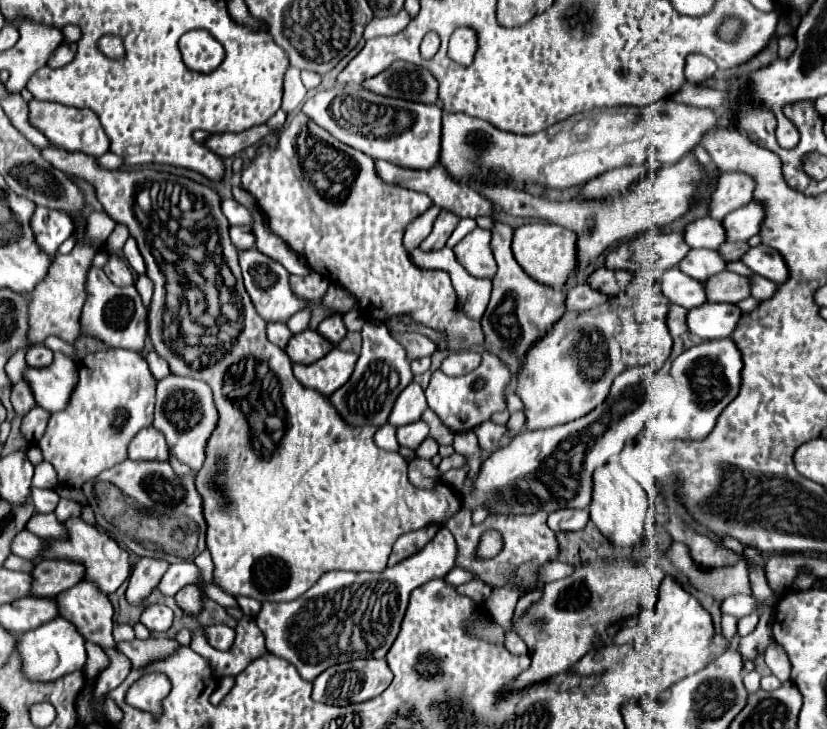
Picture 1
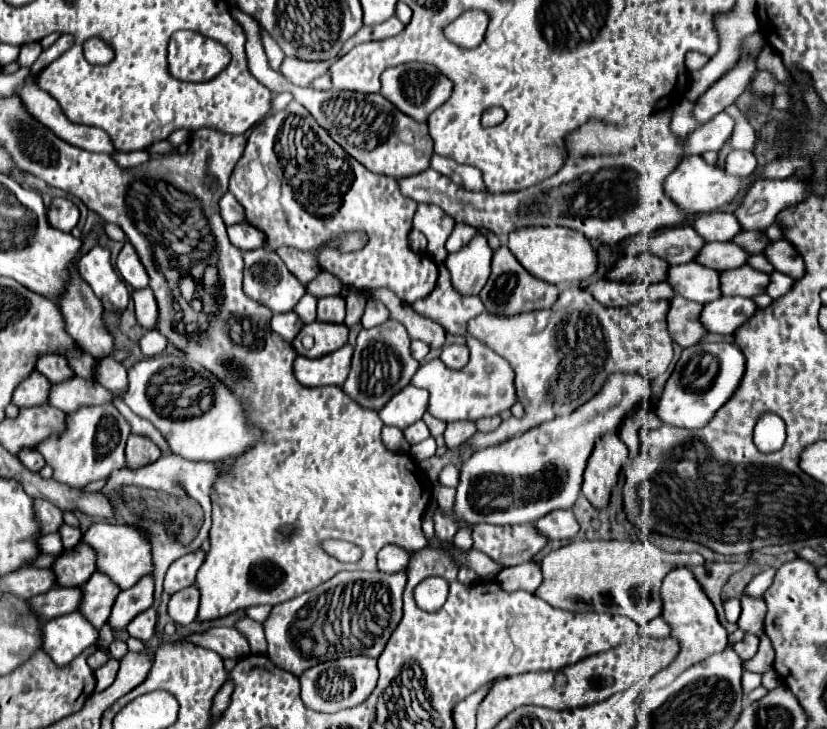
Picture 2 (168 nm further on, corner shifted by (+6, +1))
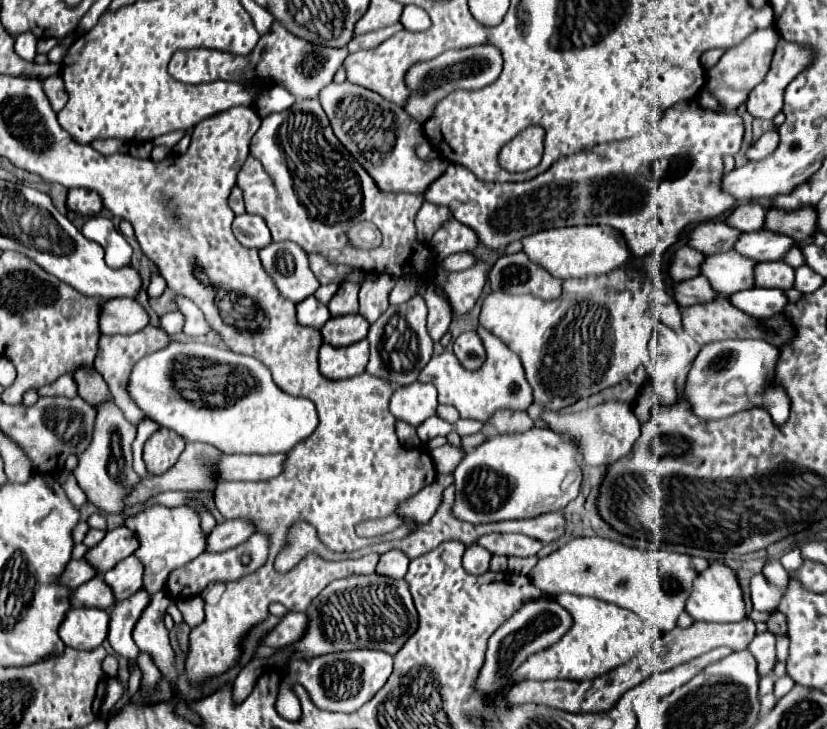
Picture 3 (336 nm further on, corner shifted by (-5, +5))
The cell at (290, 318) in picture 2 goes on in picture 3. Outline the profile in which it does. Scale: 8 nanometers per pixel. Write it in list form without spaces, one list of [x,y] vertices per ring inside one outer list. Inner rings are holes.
[[[309,297],[297,305],[297,321],[305,327],[321,329],[329,317],[331,317],[329,309],[323,303],[319,303],[315,297]]]

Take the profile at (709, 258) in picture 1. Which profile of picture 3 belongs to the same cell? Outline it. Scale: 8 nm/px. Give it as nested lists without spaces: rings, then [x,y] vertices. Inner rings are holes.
[[[755,231],[755,233],[743,233],[739,235],[735,243],[735,251],[743,253],[743,257],[753,259],[757,263],[761,261],[779,261],[787,249],[793,247],[791,237],[771,233],[771,231]]]

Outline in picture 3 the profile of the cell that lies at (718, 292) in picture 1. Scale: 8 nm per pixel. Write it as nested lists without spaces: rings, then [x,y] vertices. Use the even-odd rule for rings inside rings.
[[[771,261],[771,263],[755,265],[753,275],[755,275],[755,287],[785,291],[785,289],[793,287],[795,269],[783,261]]]

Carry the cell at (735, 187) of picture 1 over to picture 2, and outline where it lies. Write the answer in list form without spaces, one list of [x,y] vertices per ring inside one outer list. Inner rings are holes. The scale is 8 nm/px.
[[[732,151],[726,159],[726,173],[748,177],[756,169],[756,157],[752,151]]]

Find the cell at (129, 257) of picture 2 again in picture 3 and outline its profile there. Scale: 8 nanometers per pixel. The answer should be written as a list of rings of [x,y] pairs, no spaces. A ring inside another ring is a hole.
[[[151,273],[151,283],[149,283],[149,289],[147,289],[149,297],[159,297],[165,287],[167,287],[167,285],[165,285],[163,277],[161,277],[159,273]]]

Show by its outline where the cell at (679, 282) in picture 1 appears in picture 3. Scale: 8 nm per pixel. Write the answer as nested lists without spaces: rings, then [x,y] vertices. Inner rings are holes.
[[[731,249],[727,253],[709,255],[701,263],[701,275],[711,281],[711,287],[717,295],[729,297],[731,293],[753,287],[753,267],[755,261],[747,261]]]

